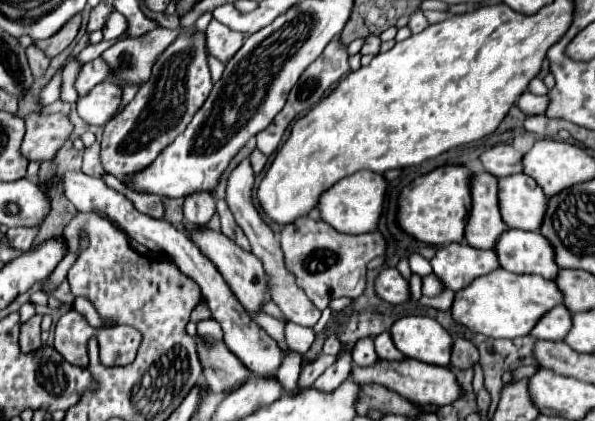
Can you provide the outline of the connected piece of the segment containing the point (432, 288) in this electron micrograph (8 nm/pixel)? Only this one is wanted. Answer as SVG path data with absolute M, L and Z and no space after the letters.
M427 274L423 278L423 296L439 296L443 290L445 286L437 274Z

